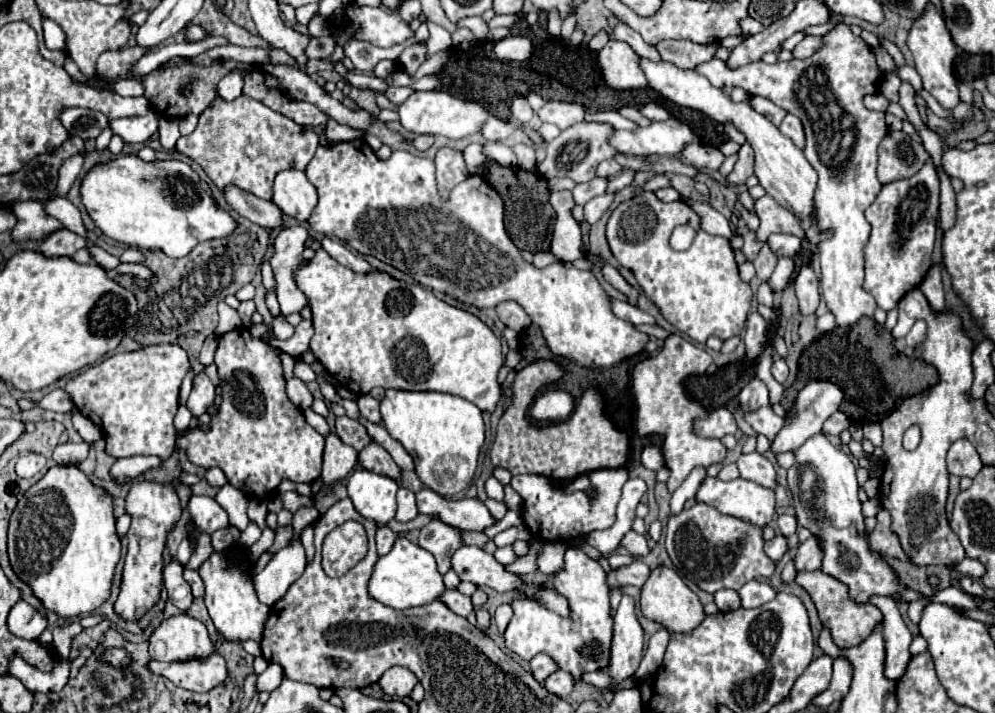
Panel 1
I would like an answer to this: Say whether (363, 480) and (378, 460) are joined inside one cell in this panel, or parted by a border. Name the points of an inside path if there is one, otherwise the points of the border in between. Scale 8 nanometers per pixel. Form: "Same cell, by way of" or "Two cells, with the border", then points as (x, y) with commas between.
Two cells, with the border (362, 468), (379, 475), (386, 475), (398, 481)

